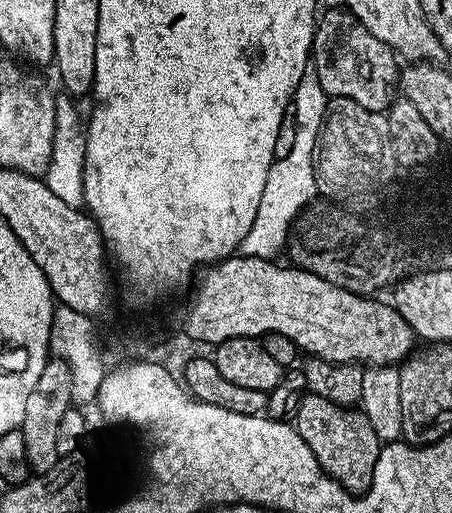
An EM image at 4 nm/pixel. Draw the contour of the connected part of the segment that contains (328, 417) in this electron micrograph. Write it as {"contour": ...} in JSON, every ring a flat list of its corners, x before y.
{"contour":[[305,395,296,412,294,424,298,435,306,439,306,447,314,451,325,473,353,495,368,491,374,479,374,467,378,463,382,443,374,435,370,419,366,419,364,412,356,407,335,405,330,403,330,399]]}

